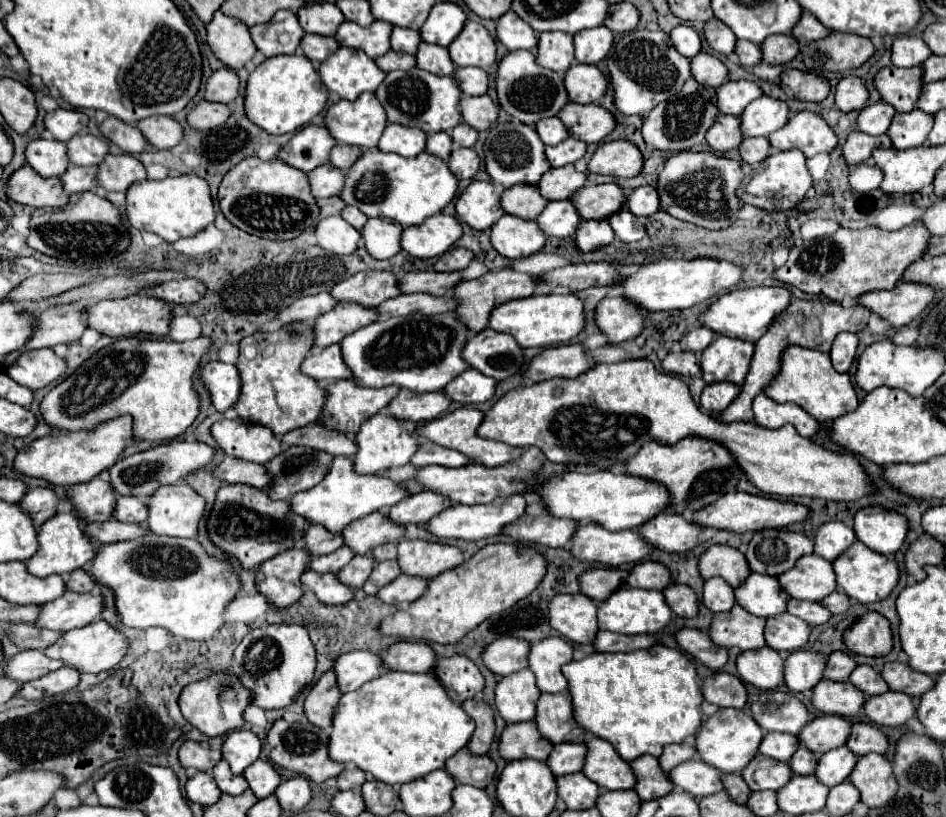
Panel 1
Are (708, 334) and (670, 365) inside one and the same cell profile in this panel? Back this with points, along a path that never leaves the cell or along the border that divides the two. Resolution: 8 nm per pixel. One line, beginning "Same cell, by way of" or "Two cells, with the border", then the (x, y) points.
Two cells, with the border (678, 348), (684, 351), (693, 351), (695, 354), (699, 356)

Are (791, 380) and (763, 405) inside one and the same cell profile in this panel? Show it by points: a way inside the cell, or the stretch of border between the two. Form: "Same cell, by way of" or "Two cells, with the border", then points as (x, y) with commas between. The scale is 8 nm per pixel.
Two cells, with the border (764, 392), (778, 403), (790, 402), (799, 405), (822, 425)

